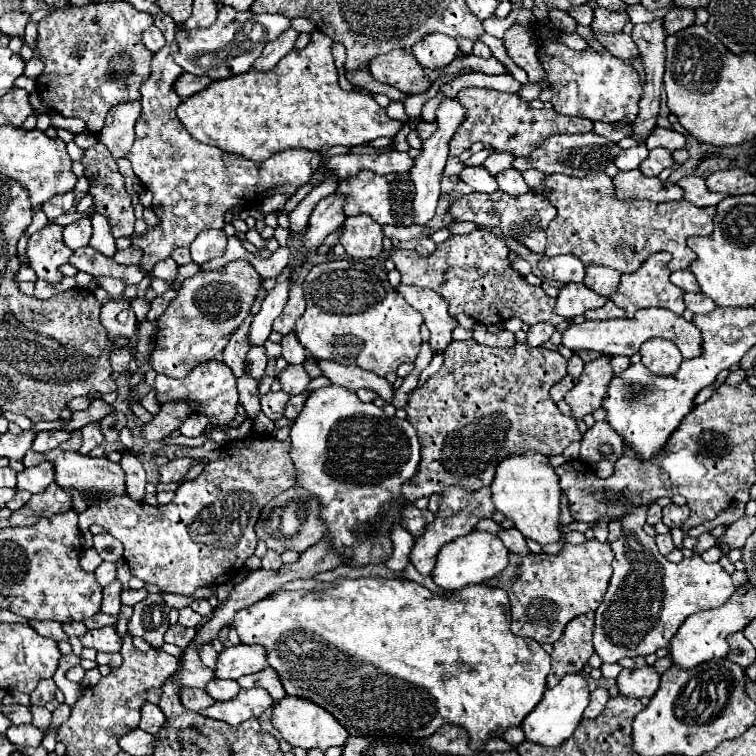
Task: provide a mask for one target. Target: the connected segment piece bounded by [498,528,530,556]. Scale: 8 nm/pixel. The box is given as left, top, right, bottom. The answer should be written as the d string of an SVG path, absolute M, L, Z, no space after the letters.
M516 528L502 530L502 532L498 532L498 536L502 538L504 546L506 546L510 552L520 554L520 556L530 554L530 550L528 550L528 546L526 546L526 538L524 538L524 536L522 536L522 534L520 534Z

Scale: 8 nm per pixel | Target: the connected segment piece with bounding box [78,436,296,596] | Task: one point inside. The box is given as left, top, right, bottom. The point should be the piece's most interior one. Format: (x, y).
(201, 538)

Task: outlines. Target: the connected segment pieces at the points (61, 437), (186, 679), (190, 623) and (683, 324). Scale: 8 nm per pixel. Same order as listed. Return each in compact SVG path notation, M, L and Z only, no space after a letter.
M46 430L46 432L38 432L36 438L34 438L34 442L32 442L32 450L34 452L48 452L52 448L58 448L68 438L70 438L70 432L66 432L66 430Z
M194 642L186 646L182 654L182 672L176 672L174 678L176 678L174 682L184 688L206 688L206 684L214 678L214 670L206 668L200 662L198 648Z
M182 608L182 610L180 610L178 624L188 626L188 628L196 628L196 626L200 626L200 622L202 622L200 614L196 614L192 608Z
M646 308L638 310L636 318L620 318L620 320L604 320L604 322L582 322L582 324L572 324L562 338L562 344L570 350L596 350L604 352L610 356L632 356L640 350L644 340L650 338L666 338L678 346L684 358L694 358L702 350L702 336L700 330L688 322L684 316L674 314L672 310L666 308Z

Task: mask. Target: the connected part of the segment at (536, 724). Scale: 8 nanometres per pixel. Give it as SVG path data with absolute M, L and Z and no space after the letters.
M566 674L554 688L548 688L544 692L544 698L540 704L524 718L520 724L526 742L534 742L540 746L560 746L564 744L576 730L576 726L582 722L582 714L590 702L590 690L586 680L580 674Z

